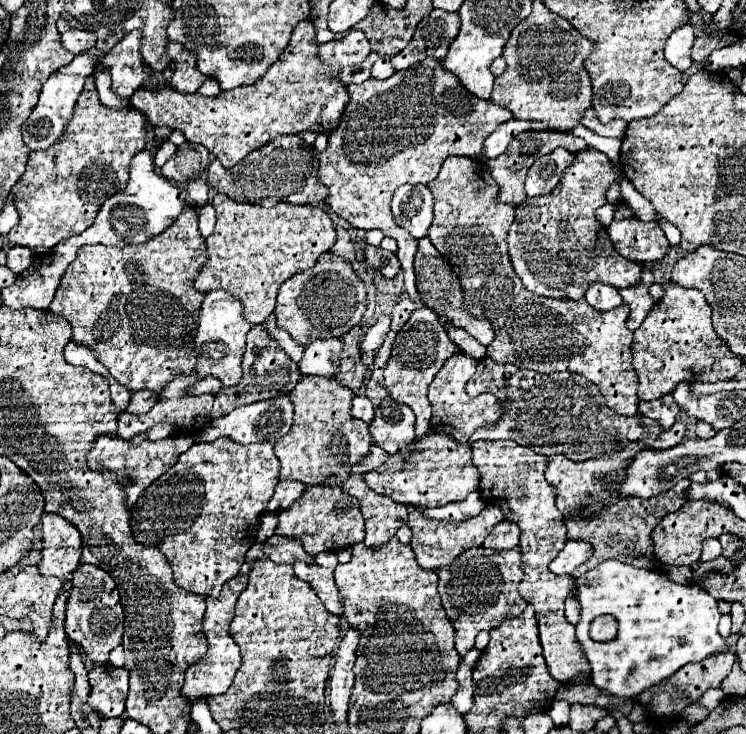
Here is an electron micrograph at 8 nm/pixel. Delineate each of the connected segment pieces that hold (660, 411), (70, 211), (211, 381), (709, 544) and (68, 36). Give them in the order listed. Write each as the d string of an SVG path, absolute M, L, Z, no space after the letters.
M665 395L665 397L653 399L653 401L641 401L639 413L659 421L665 429L669 429L673 425L673 421L675 421L677 413L679 413L679 405L675 403L673 395Z
M89 77L85 81L81 97L77 99L73 117L65 133L49 149L29 153L27 169L11 189L13 203L21 217L19 223L9 231L11 245L23 245L29 247L31 251L47 251L73 235L81 235L95 221L95 215L103 201L125 187L129 179L131 157L145 149L145 121L147 121L145 115L133 107L121 111L103 107L97 99L95 79Z
M203 377L203 379L195 381L187 391L199 395L199 393L215 393L219 389L221 389L221 381L217 377Z
M709 539L703 541L703 553L701 553L701 561L711 561L715 557L721 555L721 543L717 539Z
M69 29L61 35L61 45L69 49L73 55L81 51L89 51L91 47L95 47L95 41L97 41L95 33L83 29Z

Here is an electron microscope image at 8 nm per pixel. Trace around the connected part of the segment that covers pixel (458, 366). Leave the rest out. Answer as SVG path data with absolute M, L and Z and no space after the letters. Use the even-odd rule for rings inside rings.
M457 351L453 353L453 357L449 357L449 361L445 361L445 365L439 369L439 373L435 375L435 379L429 385L429 403L433 407L433 415L431 415L431 431L445 431L451 437L455 437L461 443L469 443L469 437L473 435L473 431L481 425L491 425L497 421L497 417L501 415L501 407L497 403L497 399L491 393L481 393L477 397L469 397L465 391L465 383L469 381L469 377L473 377L477 367L477 361L463 353Z

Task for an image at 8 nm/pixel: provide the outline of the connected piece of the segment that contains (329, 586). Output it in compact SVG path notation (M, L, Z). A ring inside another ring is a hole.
M303 561L295 563L293 567L295 567L295 575L313 587L313 591L319 595L327 611L333 615L341 615L341 599L333 581L333 571Z

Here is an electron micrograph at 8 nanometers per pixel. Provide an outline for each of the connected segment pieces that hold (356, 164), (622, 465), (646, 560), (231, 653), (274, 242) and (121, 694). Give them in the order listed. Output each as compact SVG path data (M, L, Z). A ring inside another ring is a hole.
M425 57L425 61L405 69L397 71L393 77L377 81L375 77L369 77L363 83L351 83L347 85L349 103L345 107L345 113L329 135L327 149L319 155L319 181L329 187L327 203L331 211L335 211L339 217L349 221L357 229L381 229L385 237L393 237L399 245L397 259L401 261L403 275L405 275L405 289L411 301L415 301L419 307L425 307L423 301L419 301L417 285L415 285L415 273L413 273L413 257L417 249L417 239L413 239L405 229L401 229L391 213L391 199L393 191L405 183L429 183L437 177L441 163L449 155L463 155L471 159L481 157L483 141L497 129L499 123L513 119L513 115L505 107L497 107L491 101L483 101L479 97L473 97L459 81L455 73L449 73L441 61L435 57Z
M635 441L633 445L627 445L621 451L605 453L597 459L589 459L581 463L569 461L563 455L549 457L545 477L557 489L557 509L561 513L573 513L573 509L577 509L577 505L585 505L589 497L597 497L597 501L609 501L609 497L613 497L613 489L617 489L617 485L625 479L625 469L629 469L629 461L633 461L633 457L641 451L643 451L641 445L637 445Z
M683 479L673 489L669 489L669 493L659 493L657 497L645 501L641 501L639 497L625 497L625 501L609 501L609 509L601 509L601 517L593 517L593 521L567 521L567 537L589 541L595 549L591 559L593 563L617 557L633 567L655 569L651 531L661 521L661 517L679 511L687 503L689 485L691 481Z
M237 575L233 579L229 579L219 597L207 597L207 611L203 617L203 633L209 641L209 649L205 653L205 657L193 665L189 665L189 669L185 671L185 685L181 689L181 697L187 701L197 701L197 699L207 699L211 695L219 695L225 693L235 677L235 671L241 665L241 653L237 649L237 643L233 641L231 633L229 633L229 623L233 621L233 611L235 611L235 601L239 599L239 595L245 591L247 587L247 575Z
M217 193L213 203L217 213L217 225L213 235L205 241L207 245L207 263L197 275L197 291L215 291L225 289L233 297L237 297L243 305L243 317L251 325L263 323L265 317L269 317L275 309L275 297L279 287L293 277L295 273L301 273L315 265L317 257L325 251L329 251L335 245L335 229L329 219L329 215L313 205L293 205L293 203L277 203L273 207L263 207L257 203L237 203L225 197L223 193Z
M107 663L89 669L89 707L103 717L121 717L125 713L129 673Z

